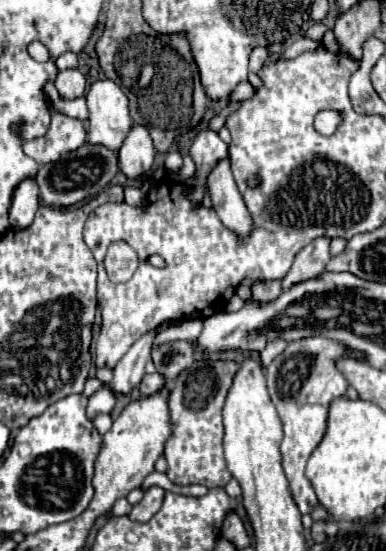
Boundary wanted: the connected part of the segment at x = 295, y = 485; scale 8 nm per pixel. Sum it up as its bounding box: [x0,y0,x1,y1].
[265,336,365,514]

